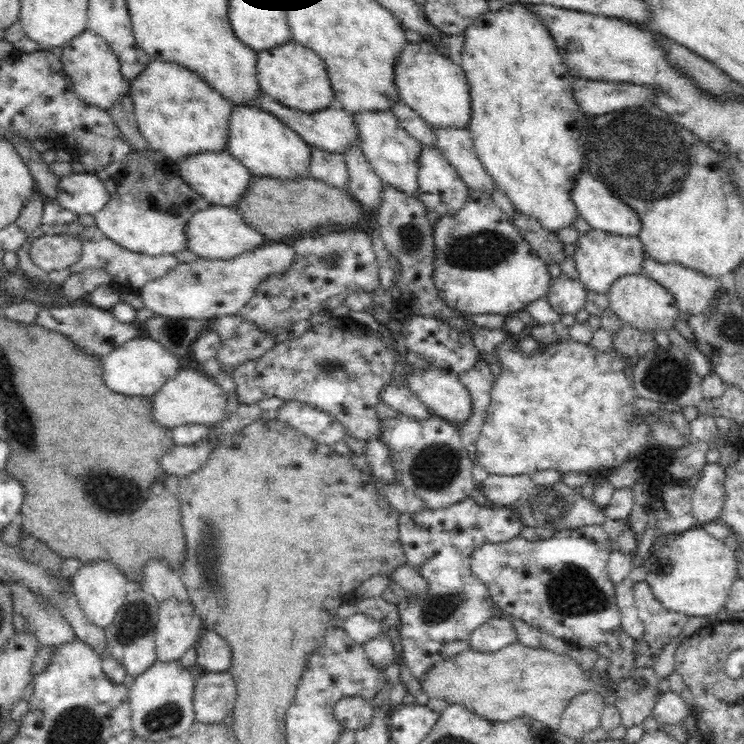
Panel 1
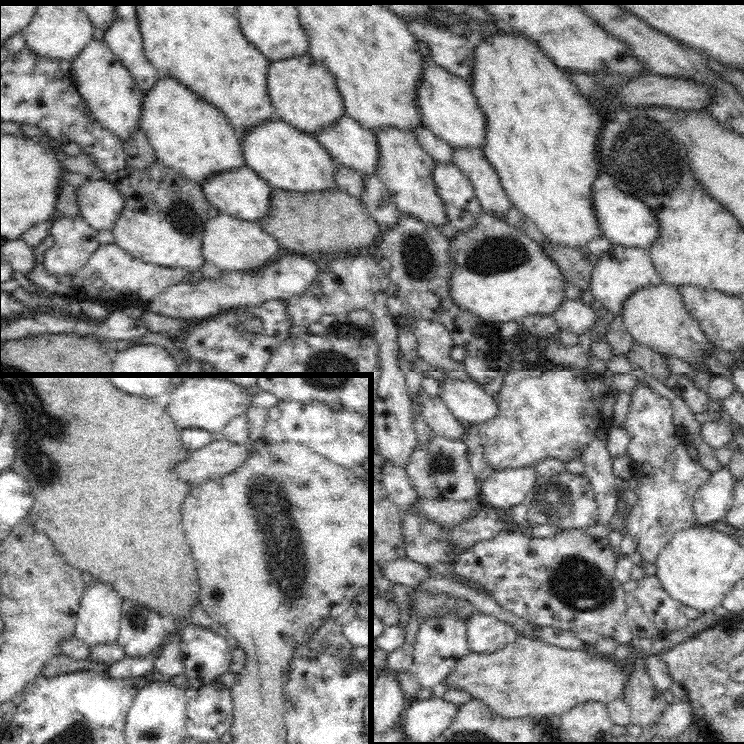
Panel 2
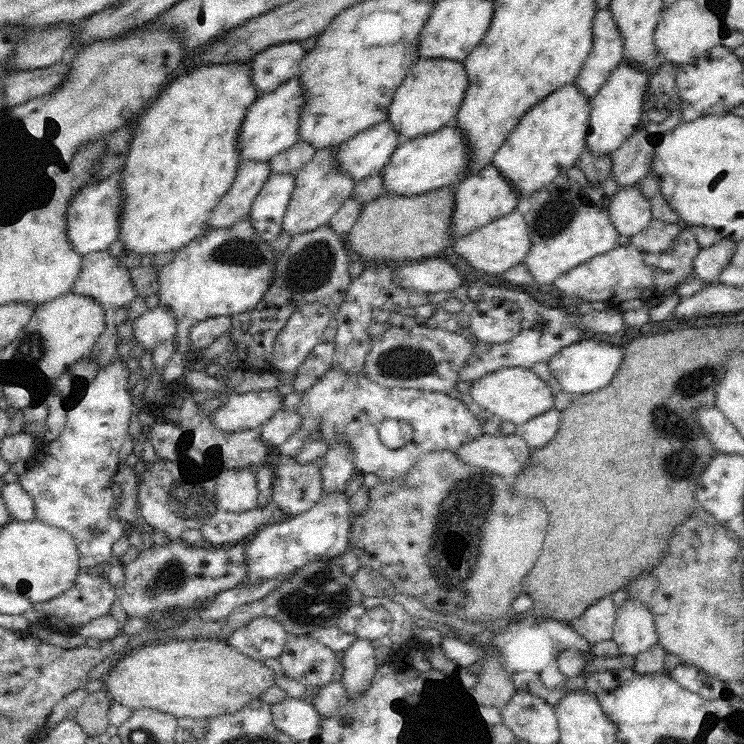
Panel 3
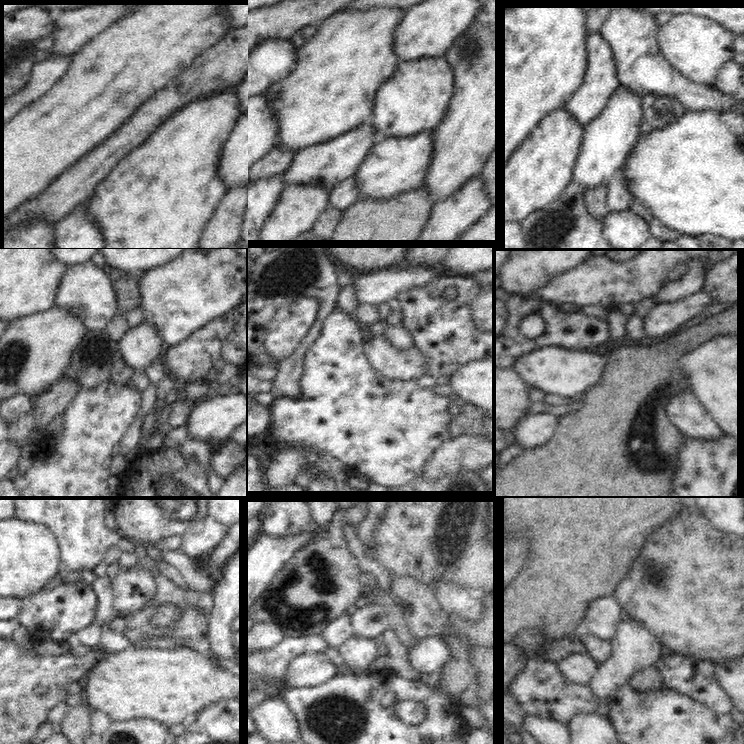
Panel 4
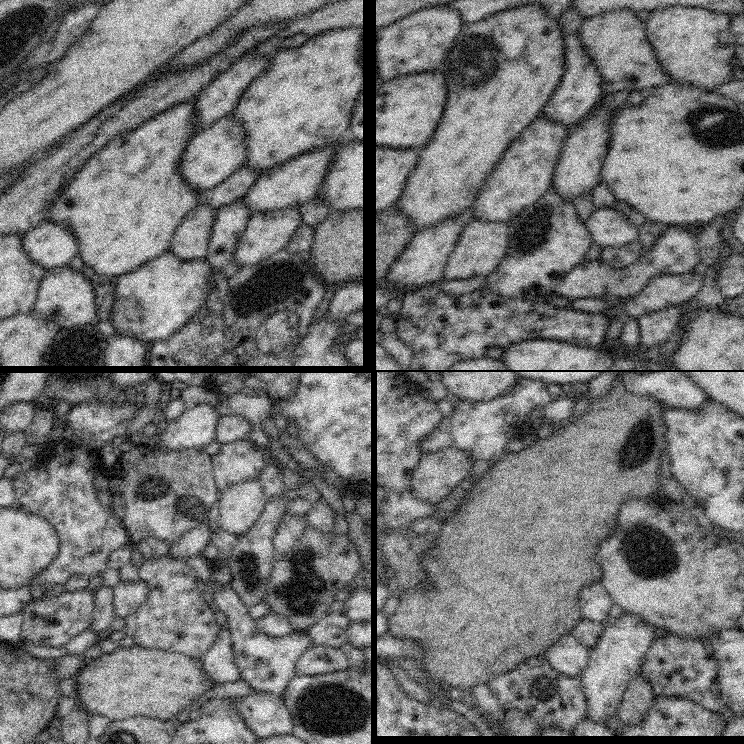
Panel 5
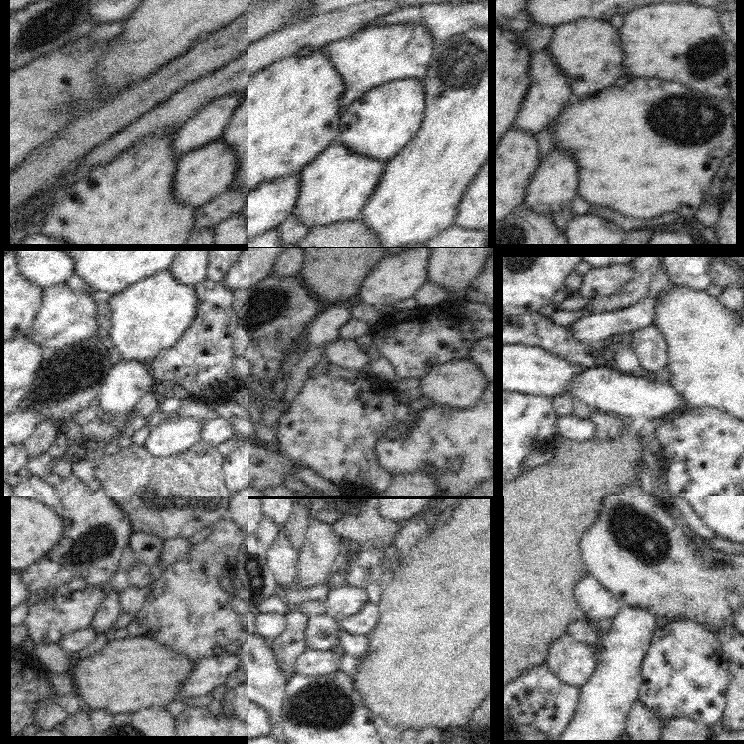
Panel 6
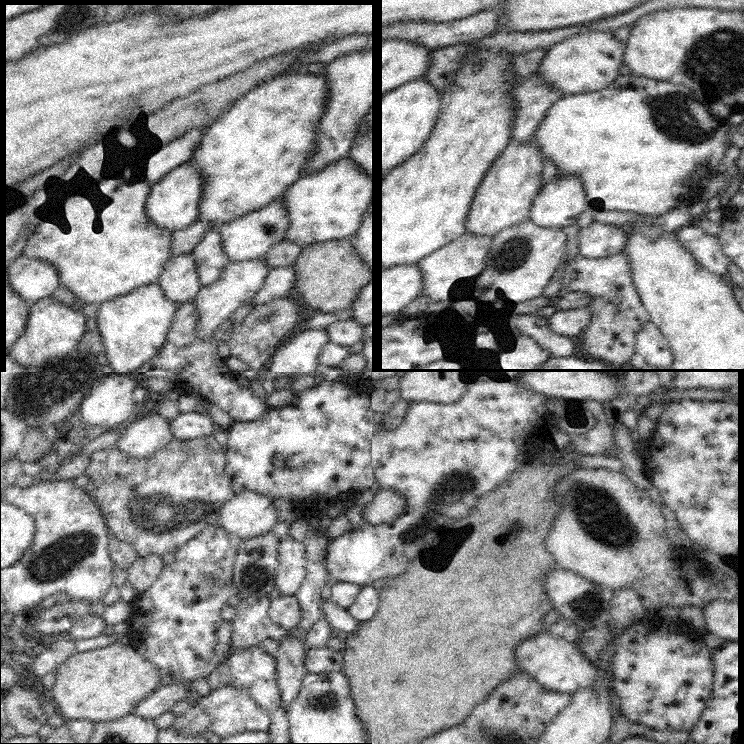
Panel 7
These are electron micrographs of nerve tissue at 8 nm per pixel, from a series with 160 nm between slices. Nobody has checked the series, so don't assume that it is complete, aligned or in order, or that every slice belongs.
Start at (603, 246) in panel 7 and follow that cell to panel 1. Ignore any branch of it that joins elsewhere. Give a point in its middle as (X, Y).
(83, 194)

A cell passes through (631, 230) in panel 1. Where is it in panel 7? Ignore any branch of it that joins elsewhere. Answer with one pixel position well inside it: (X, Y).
(34, 280)

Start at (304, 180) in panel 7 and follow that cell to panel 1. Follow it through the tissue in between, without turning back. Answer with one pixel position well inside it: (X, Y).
(260, 142)

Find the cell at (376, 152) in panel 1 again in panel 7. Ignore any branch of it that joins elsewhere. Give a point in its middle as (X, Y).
(216, 303)

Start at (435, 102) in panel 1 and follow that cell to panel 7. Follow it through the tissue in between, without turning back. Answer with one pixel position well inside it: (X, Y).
(173, 202)

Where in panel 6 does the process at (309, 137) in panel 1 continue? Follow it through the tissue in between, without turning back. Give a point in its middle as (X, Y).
(268, 206)

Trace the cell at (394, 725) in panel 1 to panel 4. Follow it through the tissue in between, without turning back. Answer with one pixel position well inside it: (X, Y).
(273, 720)

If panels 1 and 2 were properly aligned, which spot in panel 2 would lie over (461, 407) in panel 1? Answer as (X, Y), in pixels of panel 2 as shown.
(463, 405)

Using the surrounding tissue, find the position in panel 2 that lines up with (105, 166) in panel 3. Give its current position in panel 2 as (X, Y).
(637, 170)

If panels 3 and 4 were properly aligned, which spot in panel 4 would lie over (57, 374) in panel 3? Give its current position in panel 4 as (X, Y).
(55, 375)

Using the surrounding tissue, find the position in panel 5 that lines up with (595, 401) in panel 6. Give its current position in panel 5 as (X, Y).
(592, 385)

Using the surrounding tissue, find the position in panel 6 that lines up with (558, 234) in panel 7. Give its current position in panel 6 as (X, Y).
(540, 233)

